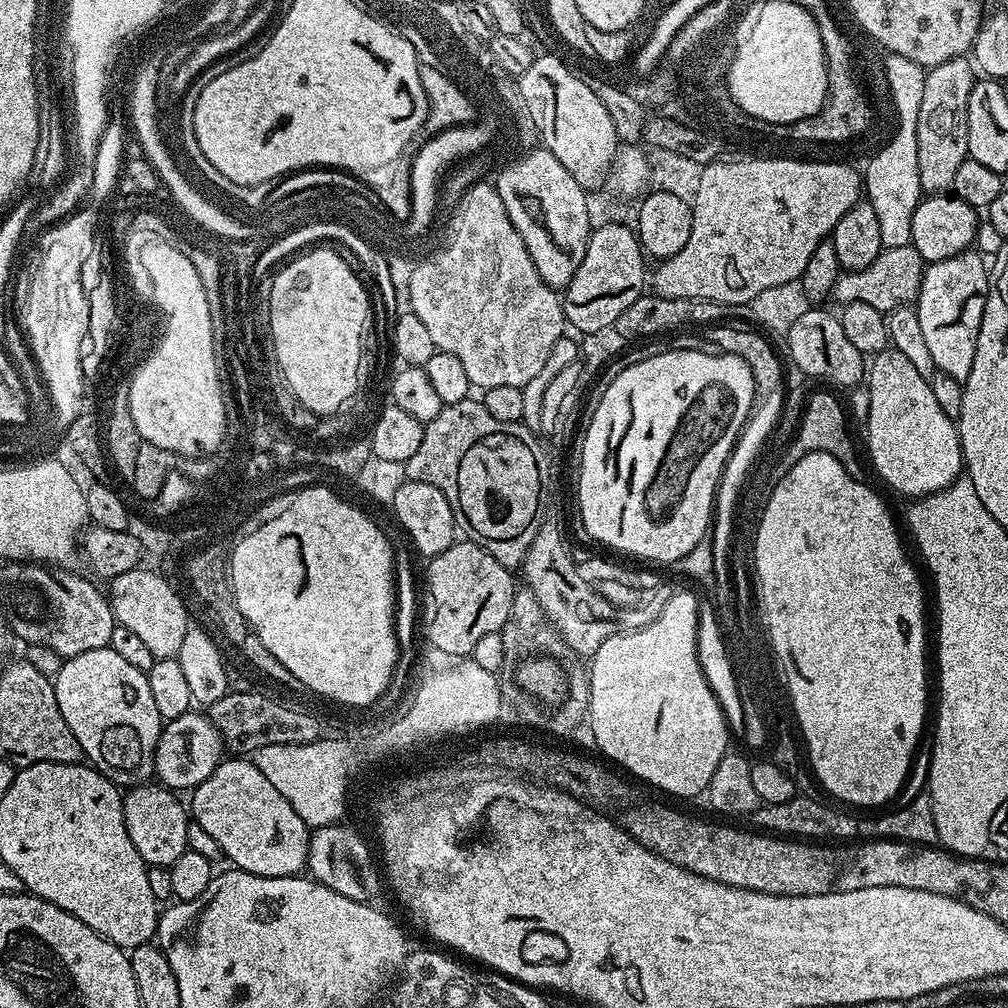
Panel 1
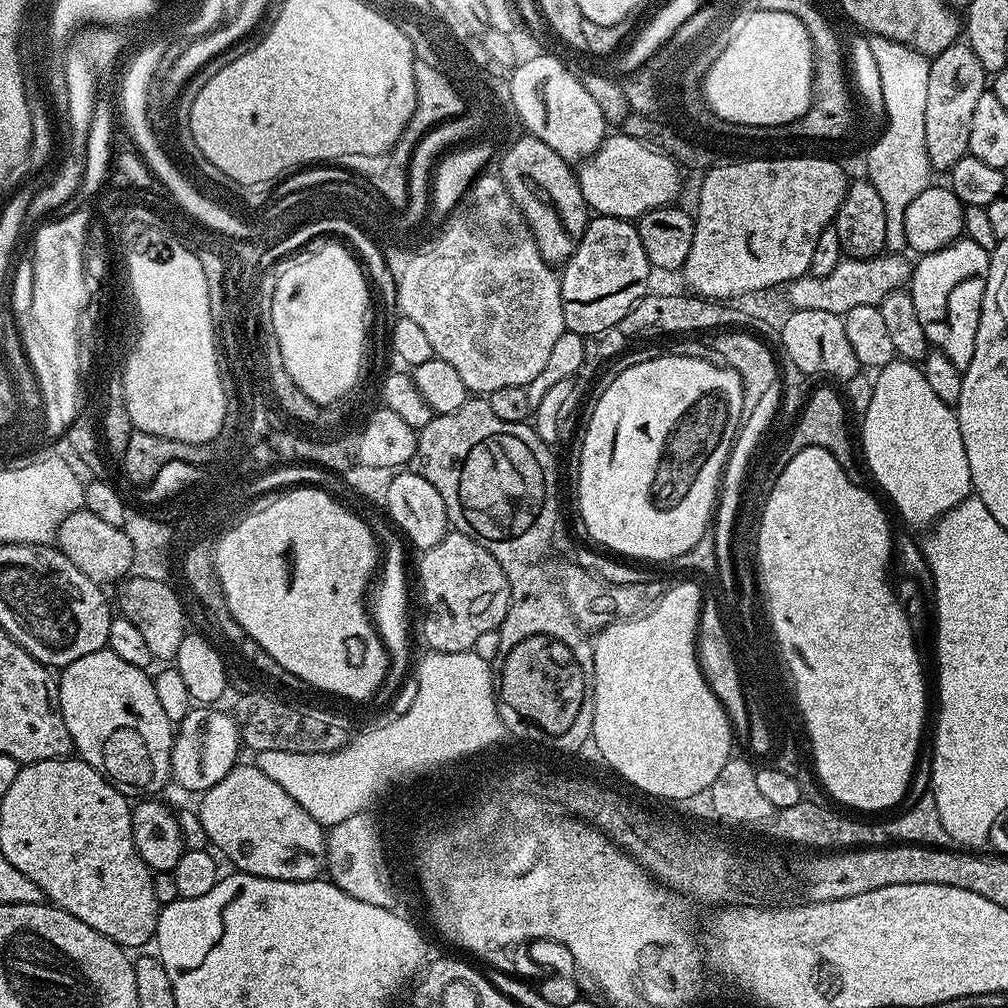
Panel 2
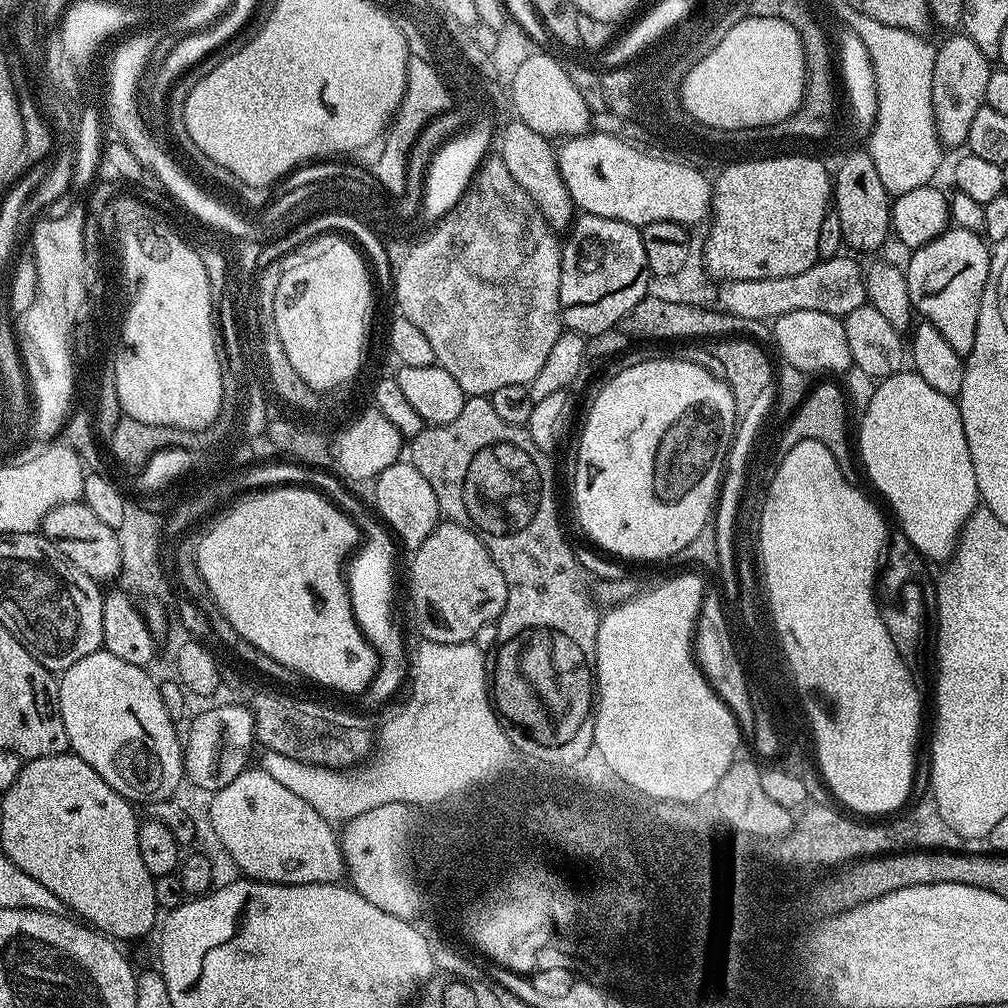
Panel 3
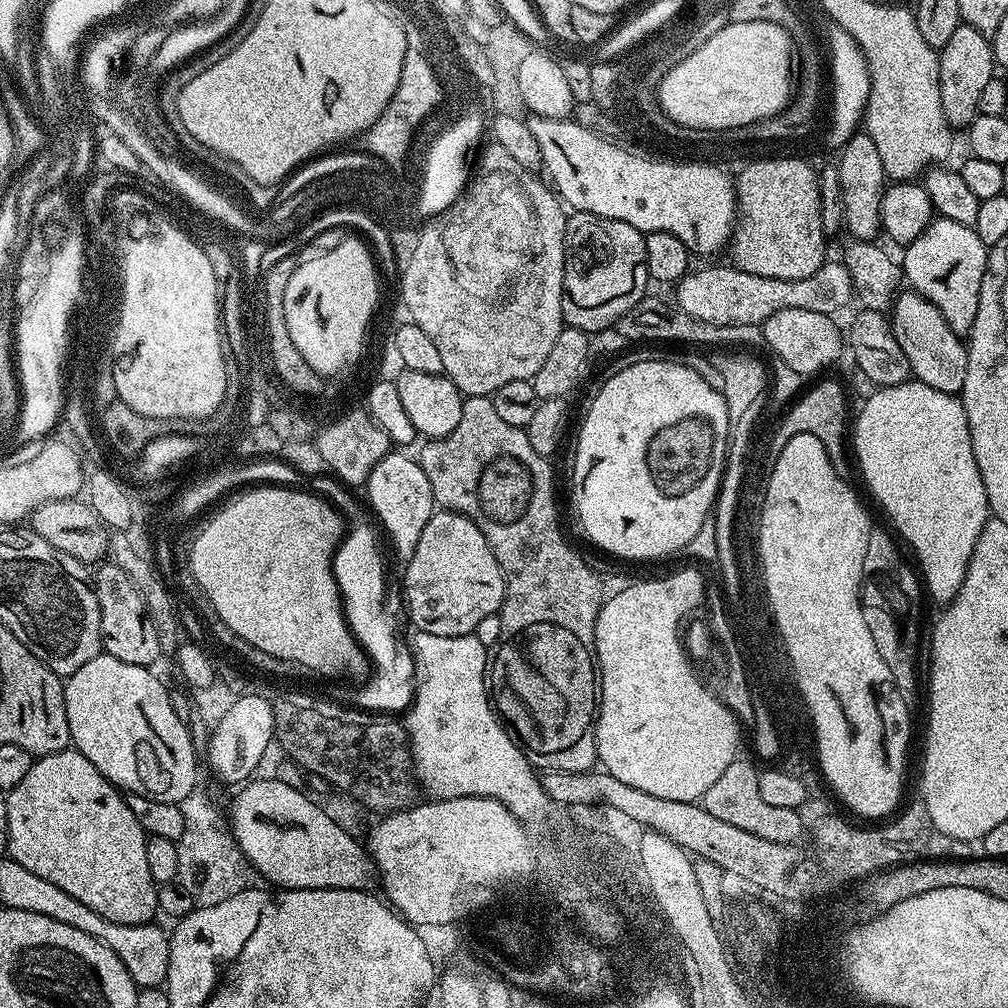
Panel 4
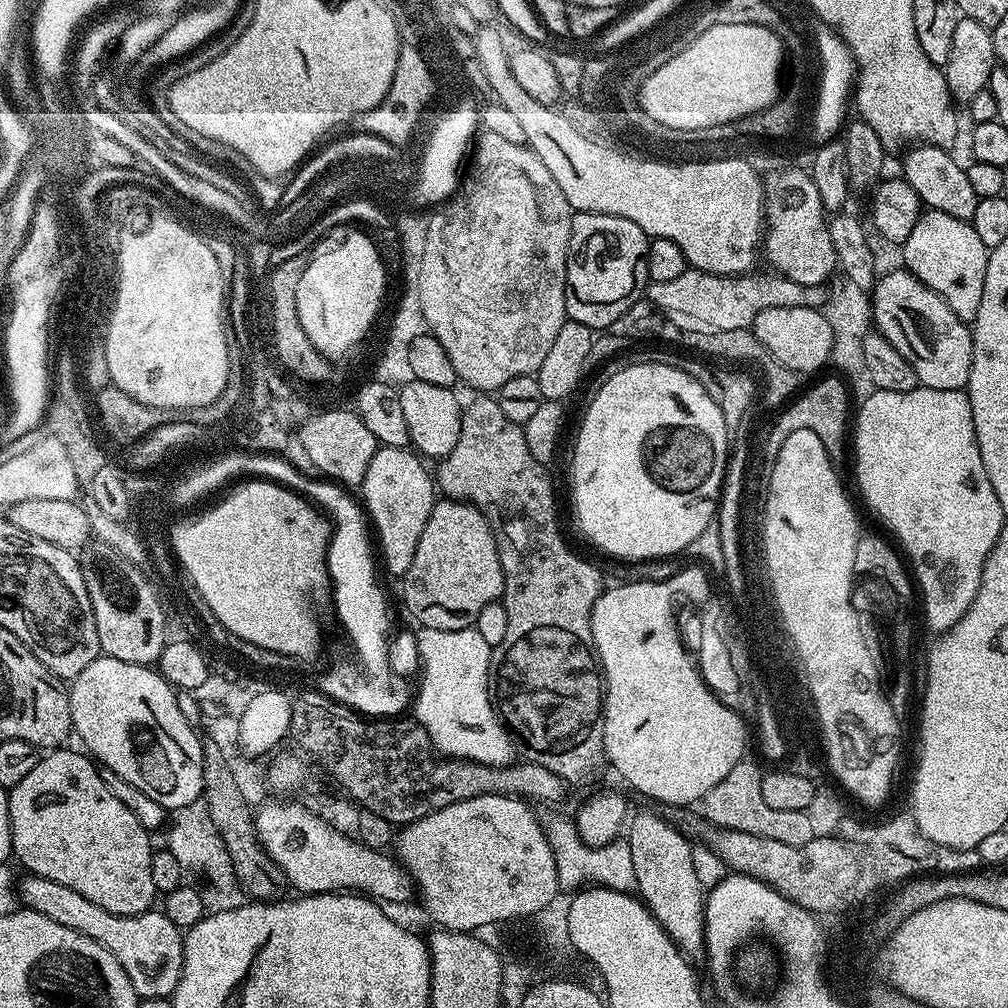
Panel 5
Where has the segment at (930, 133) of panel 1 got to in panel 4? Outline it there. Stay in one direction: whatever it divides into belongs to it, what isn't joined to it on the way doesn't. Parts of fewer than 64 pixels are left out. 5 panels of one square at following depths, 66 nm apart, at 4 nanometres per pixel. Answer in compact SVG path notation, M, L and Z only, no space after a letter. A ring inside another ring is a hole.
M961 23L954 30L950 42L939 49L940 57L940 93L942 94L942 114L946 114L953 129L964 130L976 119L980 107L978 98L986 87L986 82L994 78L994 61L992 58L992 41L974 26Z

